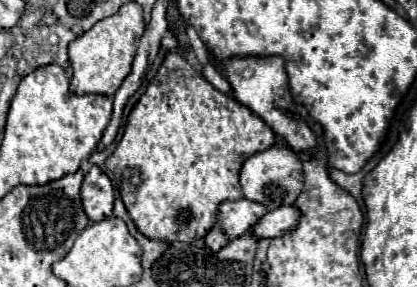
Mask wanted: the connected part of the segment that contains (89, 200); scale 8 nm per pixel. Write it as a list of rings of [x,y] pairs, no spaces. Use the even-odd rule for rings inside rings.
[[[92,166],[90,172],[84,176],[80,196],[84,212],[92,222],[104,220],[112,214],[114,188],[110,184],[110,178],[98,166]]]

